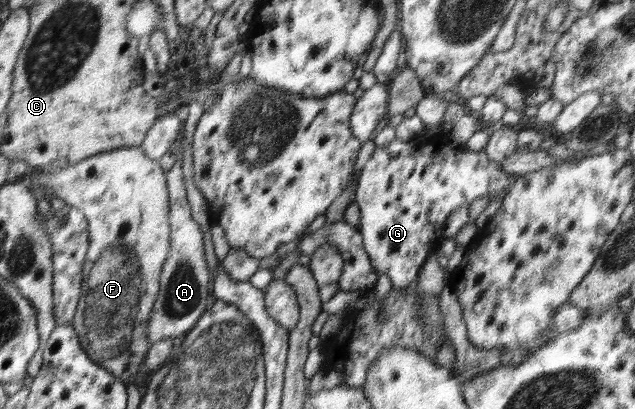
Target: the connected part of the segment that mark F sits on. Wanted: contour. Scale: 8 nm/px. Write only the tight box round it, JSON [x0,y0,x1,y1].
[38,146,172,382]

